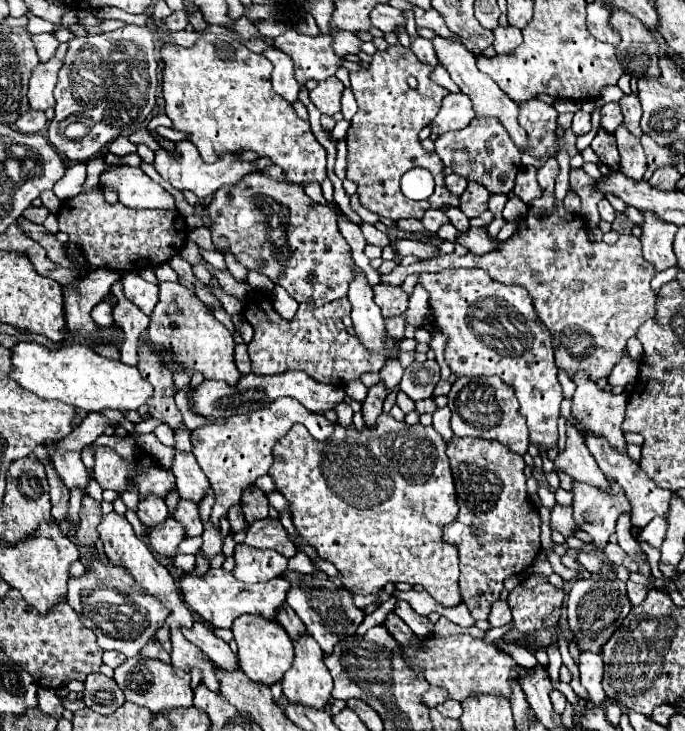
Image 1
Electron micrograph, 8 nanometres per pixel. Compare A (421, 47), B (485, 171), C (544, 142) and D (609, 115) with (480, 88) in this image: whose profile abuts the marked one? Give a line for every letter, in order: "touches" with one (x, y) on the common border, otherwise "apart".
A: touches (435, 51)
B: touches (503, 128)
C: touches (522, 128)
D: apart

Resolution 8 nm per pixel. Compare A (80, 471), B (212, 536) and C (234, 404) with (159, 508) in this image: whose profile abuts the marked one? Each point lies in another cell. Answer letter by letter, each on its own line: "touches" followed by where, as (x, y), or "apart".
A: apart
B: apart
C: apart

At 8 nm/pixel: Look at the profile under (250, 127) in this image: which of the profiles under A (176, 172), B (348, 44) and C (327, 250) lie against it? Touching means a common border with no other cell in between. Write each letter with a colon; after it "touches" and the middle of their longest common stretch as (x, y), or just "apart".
A: touches (202, 158)
B: apart
C: touches (294, 183)

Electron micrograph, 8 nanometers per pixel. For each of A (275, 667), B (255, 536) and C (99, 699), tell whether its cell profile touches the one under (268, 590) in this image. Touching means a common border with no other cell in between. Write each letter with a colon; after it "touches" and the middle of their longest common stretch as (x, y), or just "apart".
A: touches (252, 614)
B: apart
C: apart

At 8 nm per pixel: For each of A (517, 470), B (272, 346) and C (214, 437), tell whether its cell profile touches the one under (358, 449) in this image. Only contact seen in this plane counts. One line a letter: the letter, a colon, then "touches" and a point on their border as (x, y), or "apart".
A: touches (452, 522)
B: apart
C: touches (307, 430)

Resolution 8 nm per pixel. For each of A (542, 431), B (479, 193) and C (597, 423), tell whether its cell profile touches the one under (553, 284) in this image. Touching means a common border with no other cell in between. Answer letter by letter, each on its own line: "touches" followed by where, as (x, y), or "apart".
A: touches (507, 283)
B: apart
C: touches (586, 373)

